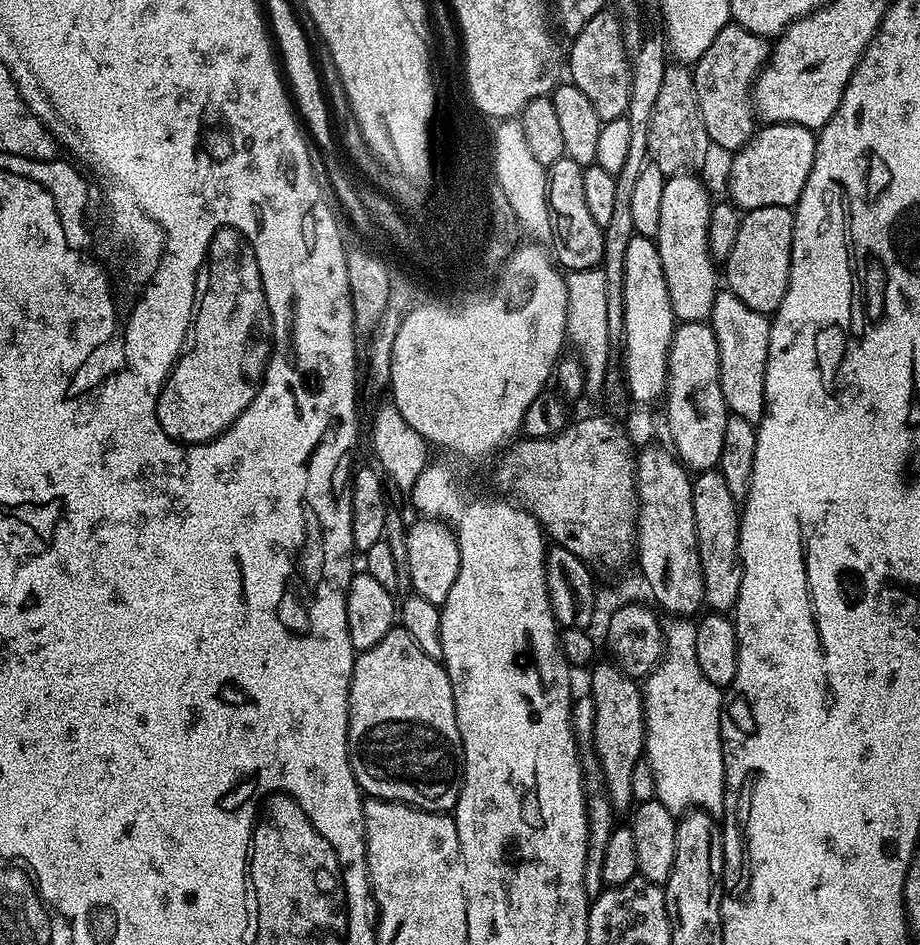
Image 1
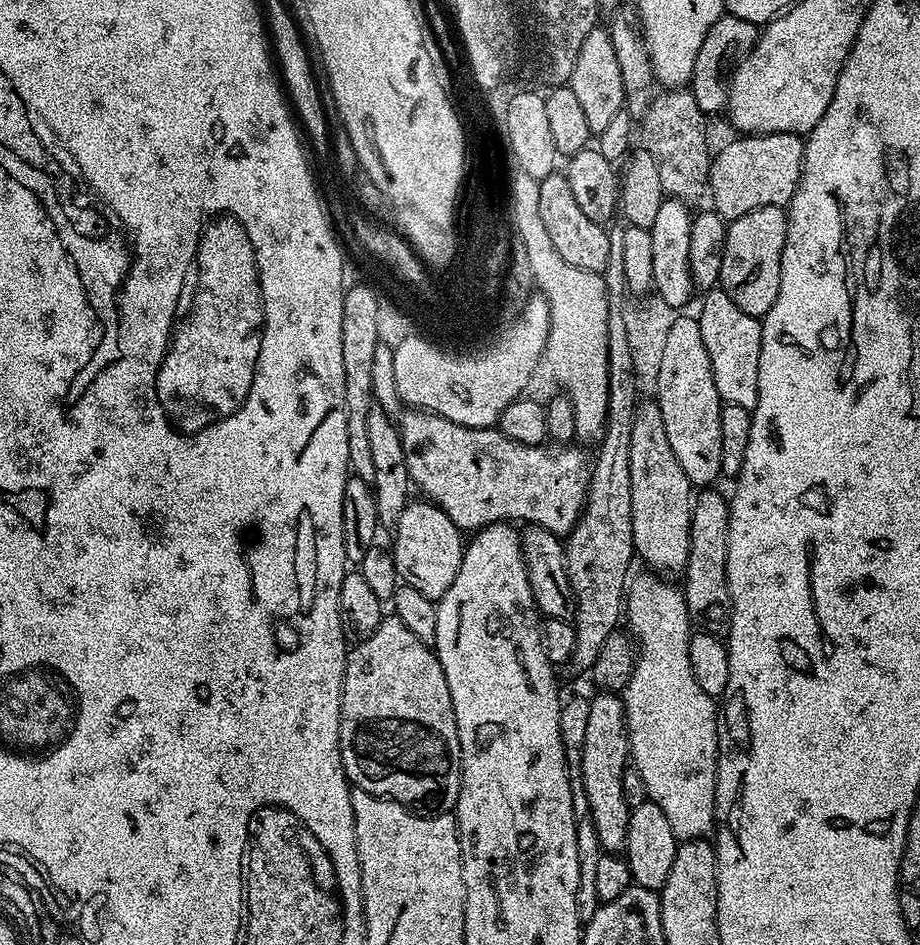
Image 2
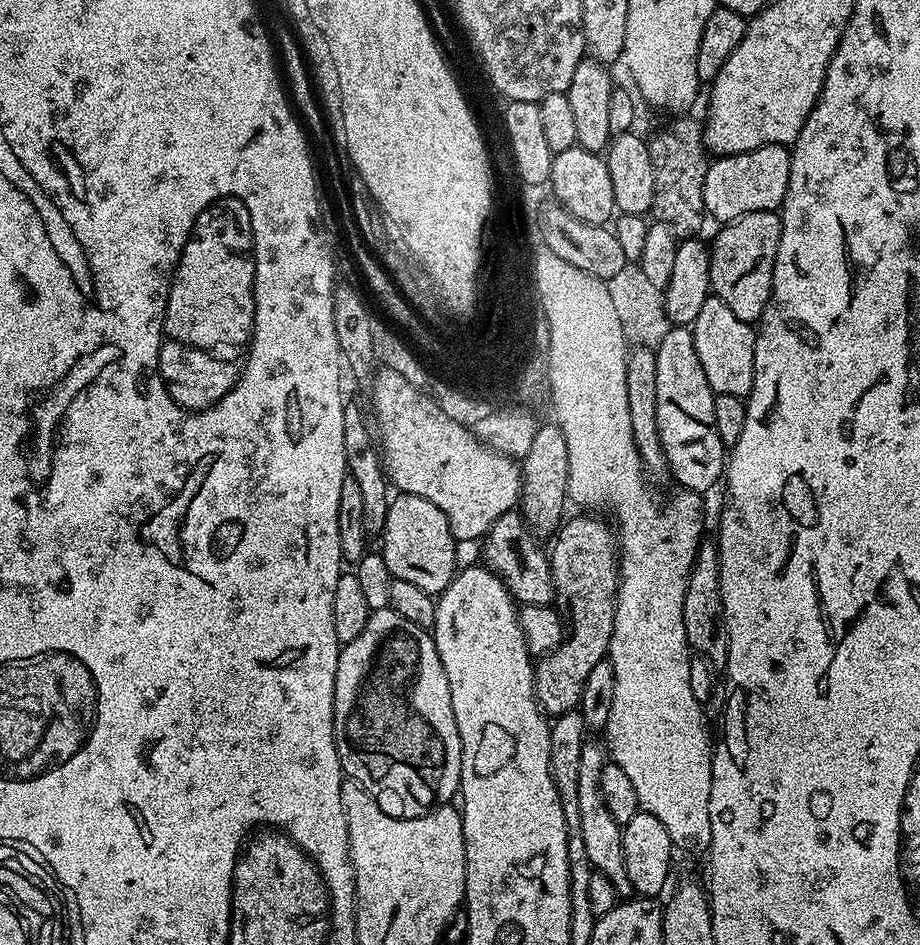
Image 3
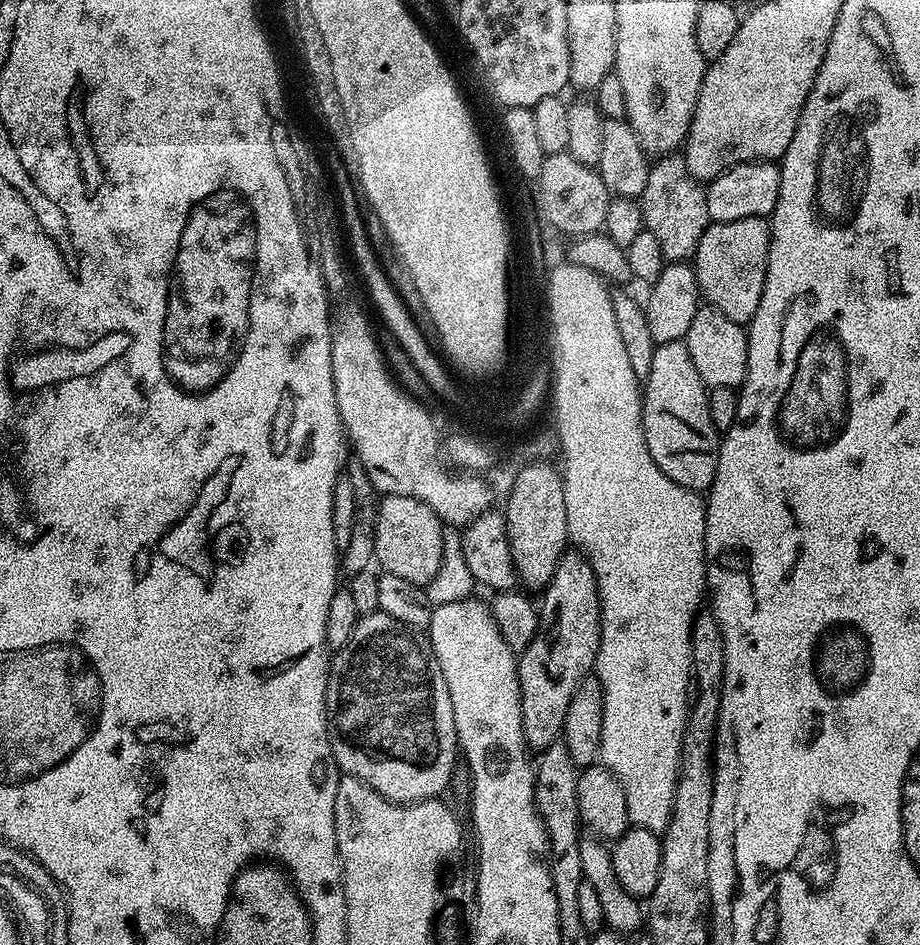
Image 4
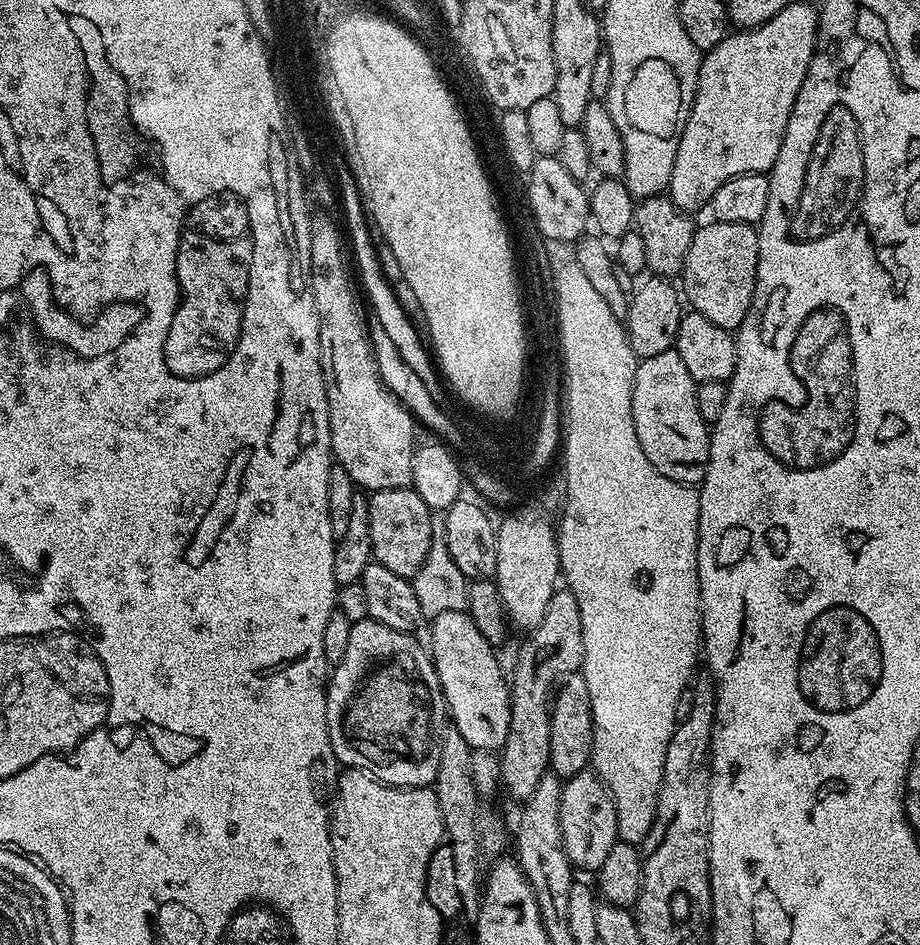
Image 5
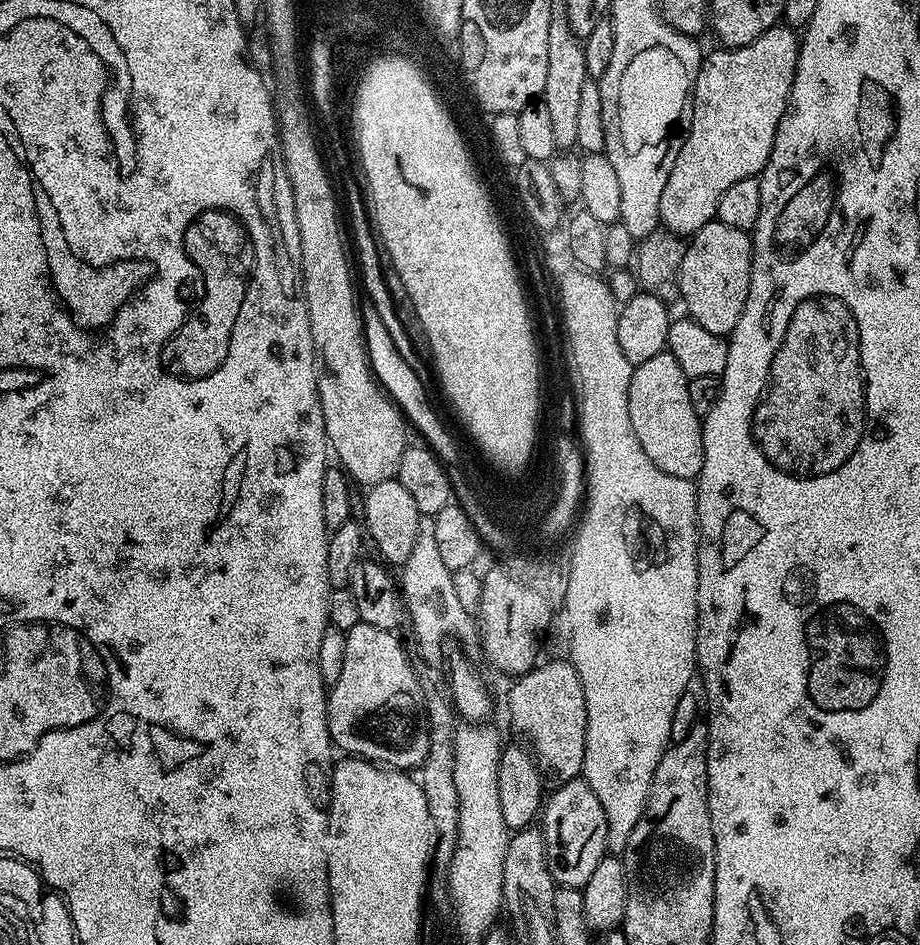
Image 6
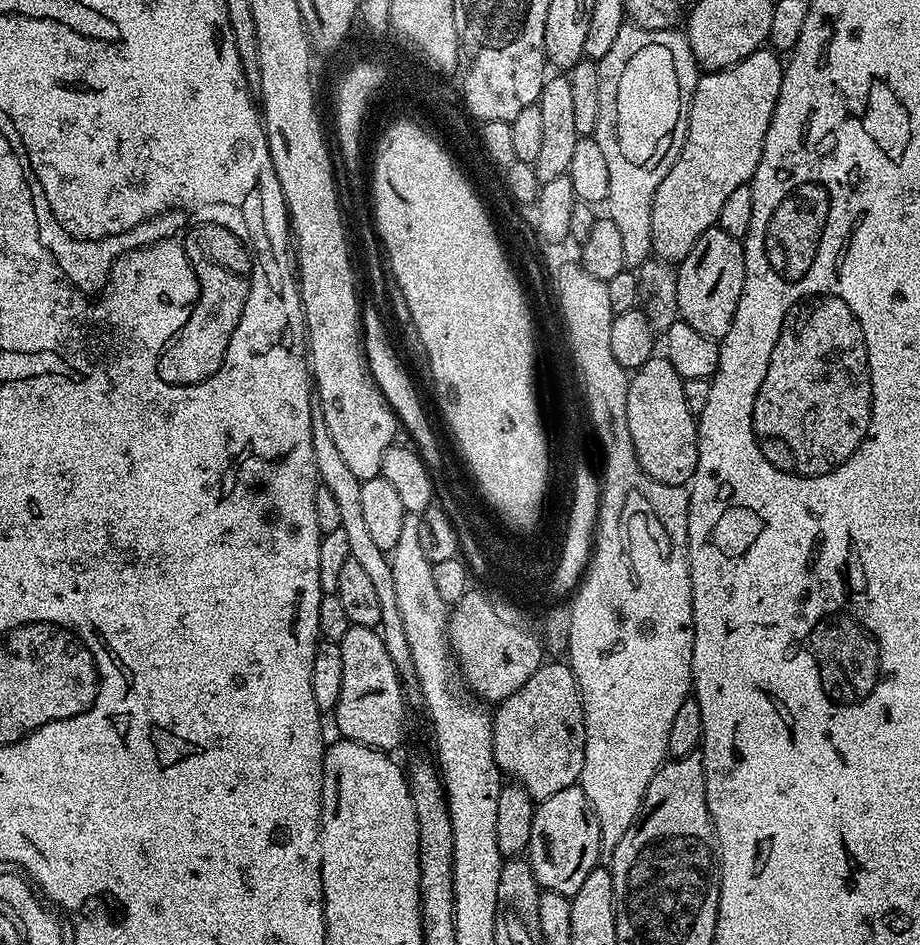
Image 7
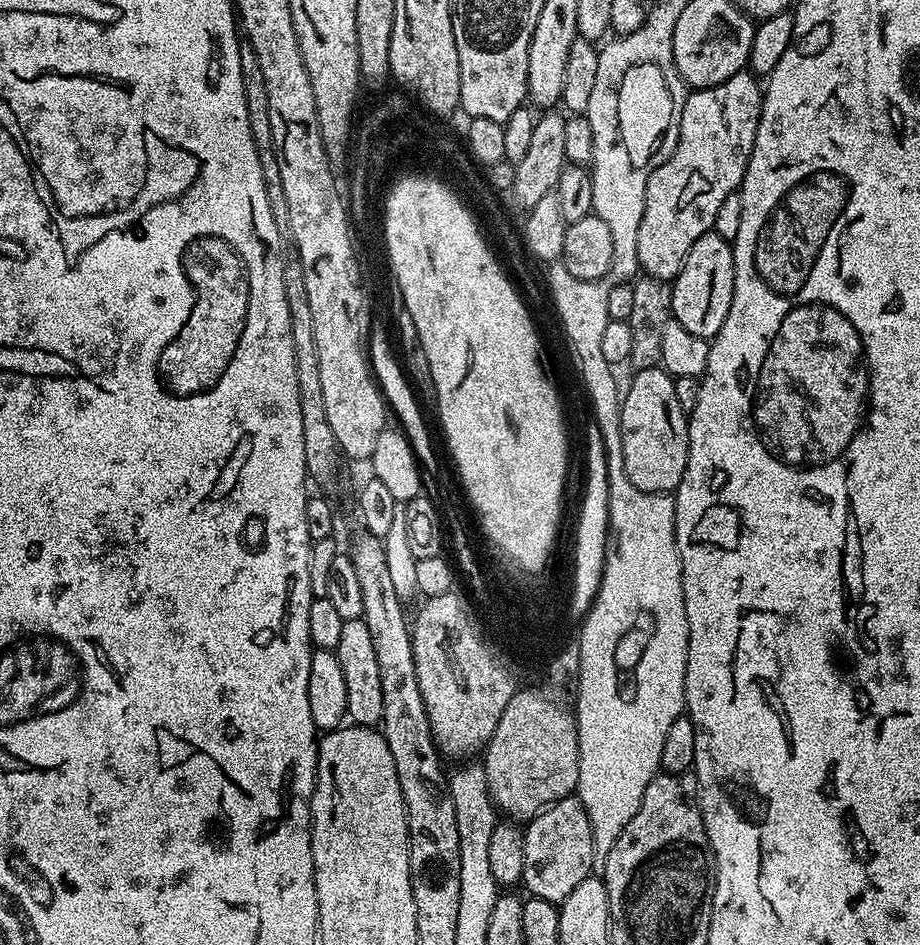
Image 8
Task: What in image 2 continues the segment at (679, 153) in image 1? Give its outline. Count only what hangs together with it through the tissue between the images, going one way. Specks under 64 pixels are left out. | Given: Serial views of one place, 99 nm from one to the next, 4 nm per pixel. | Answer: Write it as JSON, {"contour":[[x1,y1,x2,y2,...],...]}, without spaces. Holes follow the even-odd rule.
{"contour":[[687,87,664,90,653,99,651,108,644,113,642,123,639,125,638,136,644,139,643,151,654,158,658,165,658,179,662,182,662,190,665,197,679,200,681,202,692,202,695,196,705,195,708,187,708,171,712,165,713,153,708,152,708,124,706,113,694,102,694,94]]}

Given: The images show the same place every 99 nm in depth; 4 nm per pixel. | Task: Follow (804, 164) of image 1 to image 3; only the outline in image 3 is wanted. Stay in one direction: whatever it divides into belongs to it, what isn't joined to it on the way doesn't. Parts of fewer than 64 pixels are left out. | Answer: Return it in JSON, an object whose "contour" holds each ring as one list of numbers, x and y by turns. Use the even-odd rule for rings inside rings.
{"contour":[[767,144,758,150,739,152,733,156,718,156,709,163,706,170,706,182,702,182,702,202,705,213,719,222,737,220,746,214,755,212,774,212,783,205,786,198,786,186,790,182,790,162,792,153,785,145]]}

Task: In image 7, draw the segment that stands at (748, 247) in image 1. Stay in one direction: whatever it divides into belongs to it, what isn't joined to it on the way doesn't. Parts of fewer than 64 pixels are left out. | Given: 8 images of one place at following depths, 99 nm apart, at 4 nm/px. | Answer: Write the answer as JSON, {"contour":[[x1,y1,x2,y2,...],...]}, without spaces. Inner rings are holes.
{"contour":[[719,226,706,230,706,234,694,242,694,250,679,261,676,277,679,319,694,326,698,334,706,334,706,338,717,342,723,340,726,330,730,330,730,322,734,322,734,310,738,310,738,298,742,294,743,243,726,234]]}

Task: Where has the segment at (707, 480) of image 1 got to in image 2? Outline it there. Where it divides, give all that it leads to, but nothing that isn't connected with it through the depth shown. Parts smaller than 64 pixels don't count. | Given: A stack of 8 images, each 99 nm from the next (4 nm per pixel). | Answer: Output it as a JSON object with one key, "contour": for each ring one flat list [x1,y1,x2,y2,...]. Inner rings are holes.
{"contour":[[712,486,697,491,692,506,692,521,690,522,690,554,682,573,682,591,684,601,688,607,688,614,693,625,699,626,705,632,723,633,732,618,732,599,728,589,728,575,726,574,726,558,728,557,728,505,727,495,723,496]]}

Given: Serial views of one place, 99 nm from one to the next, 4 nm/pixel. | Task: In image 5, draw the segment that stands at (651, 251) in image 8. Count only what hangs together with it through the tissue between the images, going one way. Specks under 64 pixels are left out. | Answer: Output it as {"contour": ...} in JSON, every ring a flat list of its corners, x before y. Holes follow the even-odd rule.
{"contour":[[790,2,782,10,778,10,778,14,774,14,774,18,762,22,757,28,729,31,724,40,718,42,718,46,714,46,709,52,703,53,698,82,696,83,696,97,692,103,690,118,680,135,678,154,674,158,674,170,670,174,670,182,666,189,667,195,683,212,696,214,696,211,703,204,704,207,711,205,712,196,718,190,718,186,722,186,722,182,730,182,730,178,738,178,747,172,771,173,774,162,778,158,778,150,784,141,786,122,790,122,790,110,794,110,794,102,798,98,798,90,802,90,802,82,806,78,806,70,810,66,812,56,816,52,816,30,819,27,820,14,815,7,811,8,808,4]]}

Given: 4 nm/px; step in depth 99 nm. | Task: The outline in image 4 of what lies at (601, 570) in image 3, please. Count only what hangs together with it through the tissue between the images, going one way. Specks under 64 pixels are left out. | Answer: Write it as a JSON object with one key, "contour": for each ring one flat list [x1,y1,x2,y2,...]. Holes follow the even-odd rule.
{"contour":[[579,550,565,551,564,557,558,562,558,566,554,570,554,574,550,578,548,587,543,589,544,608,539,609,540,614,540,630,536,637,530,642,530,646,526,646,524,652,519,653,516,661,516,673,518,674,518,686,520,687,520,701,522,702,522,730,524,737,528,743,529,749,542,750,546,746,557,743,561,739,564,723,566,722,566,710,570,710,570,702,574,698,574,694,580,688,584,677,589,675,595,669,596,655,598,654,598,646,600,645,600,595,598,594,598,582,594,570,590,566,590,562,584,557,583,552]]}

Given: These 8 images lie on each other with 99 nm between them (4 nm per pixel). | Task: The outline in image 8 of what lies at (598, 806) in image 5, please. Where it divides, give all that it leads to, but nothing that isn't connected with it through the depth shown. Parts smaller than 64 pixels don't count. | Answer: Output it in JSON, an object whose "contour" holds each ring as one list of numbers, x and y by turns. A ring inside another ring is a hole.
{"contour":[[575,794,562,798,533,820,527,821,524,841,526,866,522,884,523,887,528,887,528,896,546,898,546,902,559,906,566,898,570,898,570,893,574,886,578,886,578,882,593,875,594,838,590,830,590,818,580,797]]}

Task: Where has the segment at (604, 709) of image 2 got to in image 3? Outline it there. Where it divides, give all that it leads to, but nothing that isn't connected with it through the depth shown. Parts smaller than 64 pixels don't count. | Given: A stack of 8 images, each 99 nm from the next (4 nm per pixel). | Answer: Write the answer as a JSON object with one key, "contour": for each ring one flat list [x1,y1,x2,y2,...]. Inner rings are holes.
{"contour":[[592,738,585,739,582,759,578,762,578,826,582,826,582,843,586,846,588,863,608,879,617,897,628,898,633,895,633,890,630,878,626,878,626,866,622,854,622,825,610,814,600,793,600,772,605,763,605,745,595,744]]}

